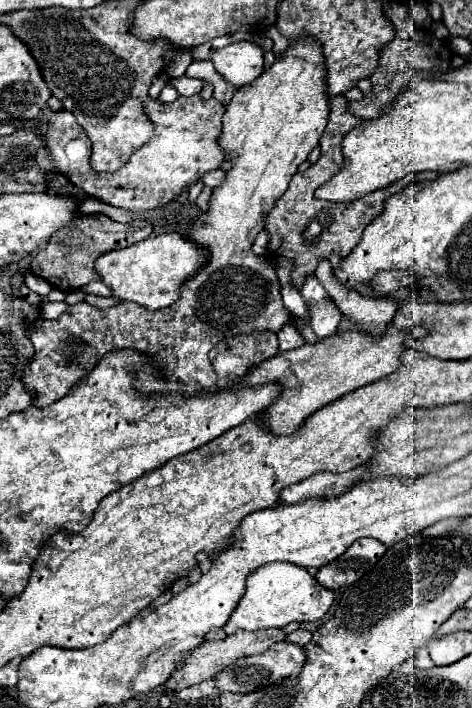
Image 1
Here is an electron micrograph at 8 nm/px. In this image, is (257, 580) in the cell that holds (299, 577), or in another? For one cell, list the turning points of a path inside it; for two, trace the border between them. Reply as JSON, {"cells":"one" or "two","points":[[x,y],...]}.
{"cells":"one","points":[[284,574]]}

